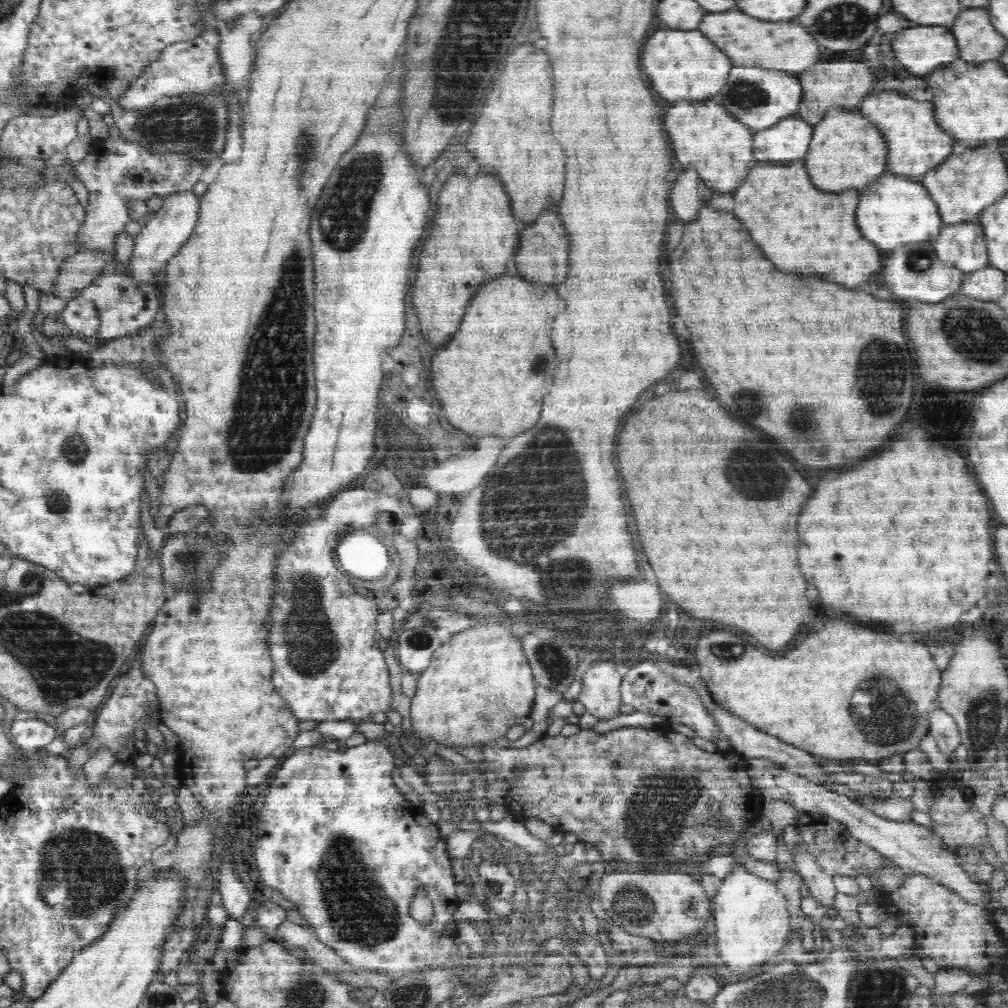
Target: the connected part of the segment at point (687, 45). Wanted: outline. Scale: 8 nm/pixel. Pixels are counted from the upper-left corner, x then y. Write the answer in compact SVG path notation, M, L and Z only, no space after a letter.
M658 30L644 46L642 68L646 70L652 88L666 100L707 101L724 88L732 70L732 62L698 30Z

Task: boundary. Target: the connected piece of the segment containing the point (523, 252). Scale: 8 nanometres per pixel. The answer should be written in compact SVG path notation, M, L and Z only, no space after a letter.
M556 212L542 214L538 222L526 226L520 234L520 248L516 252L516 268L518 276L530 282L544 282L544 284L562 284L568 272L568 234L564 230L564 222Z

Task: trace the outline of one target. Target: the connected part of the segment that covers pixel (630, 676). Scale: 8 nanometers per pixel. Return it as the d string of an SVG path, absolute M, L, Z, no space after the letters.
M644 660L638 664L630 664L630 671L621 680L620 694L623 704L628 704L635 711L644 712L644 714L660 716L665 722L673 721L690 726L696 731L697 736L715 744L718 738L724 739L712 715L701 703L691 686L689 684L684 686L683 682L675 682L669 674L667 668L662 670L650 661Z

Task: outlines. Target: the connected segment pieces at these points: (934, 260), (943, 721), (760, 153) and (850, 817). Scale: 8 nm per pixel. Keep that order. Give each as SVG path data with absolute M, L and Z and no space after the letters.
M924 241L922 246L918 243L909 243L912 246L898 246L896 250L890 252L890 256L884 262L884 280L888 288L898 296L898 298L916 298L922 302L940 302L944 298L959 292L962 281L967 275L964 271L956 268L953 264L944 263L936 254L928 254L928 242Z
M941 708L929 714L927 730L934 737L942 754L950 755L962 744L961 734L953 716Z
M786 118L784 122L777 122L766 130L755 131L754 156L762 162L790 162L790 160L804 160L810 140L812 140L812 126L800 118Z
M752 758L748 762L748 776L752 781L752 786L759 791L764 799L783 800L798 811L804 813L824 814L848 829L848 832L860 842L865 842L880 854L884 854L891 859L906 874L924 874L945 887L951 888L968 903L986 904L984 892L980 885L974 882L964 869L956 862L956 855L948 850L942 839L933 834L933 831L926 826L913 823L911 820L900 822L888 820L867 810L855 799L829 791L823 784L818 784L808 780L803 775L796 772L784 770L777 762L766 760L765 758Z

